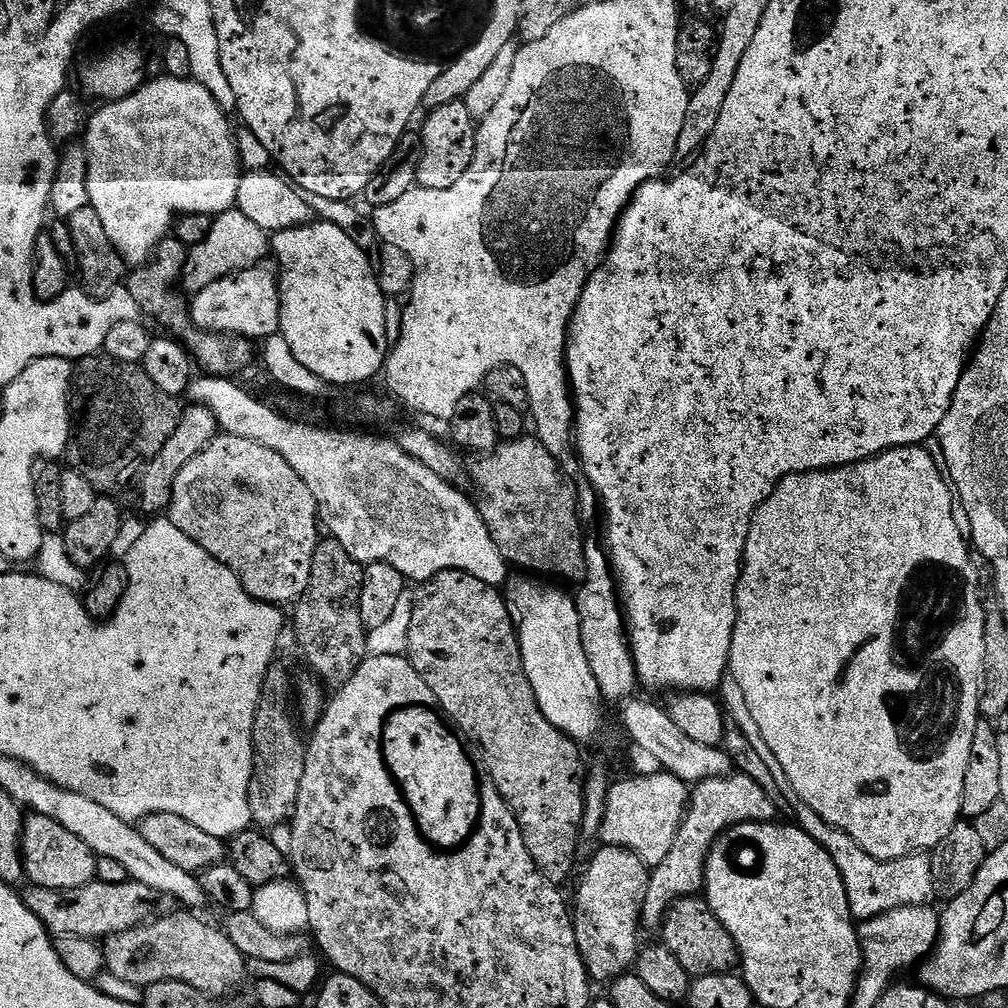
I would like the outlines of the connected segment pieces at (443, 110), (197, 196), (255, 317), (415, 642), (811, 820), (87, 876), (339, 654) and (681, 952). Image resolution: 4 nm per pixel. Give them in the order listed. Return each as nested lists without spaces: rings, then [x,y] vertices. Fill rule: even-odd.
[[[455,100],[446,106],[438,106],[427,113],[420,133],[420,161],[416,182],[430,190],[450,190],[470,166],[476,153],[478,122],[470,114],[463,100]]]
[[[160,74],[157,80],[149,79],[134,94],[130,94],[121,100],[114,100],[105,103],[96,113],[89,115],[86,120],[86,127],[82,133],[82,145],[85,150],[84,161],[86,168],[86,188],[89,191],[88,204],[94,210],[98,210],[98,218],[102,218],[102,226],[106,226],[106,234],[110,242],[118,250],[118,254],[123,258],[125,265],[139,266],[148,263],[152,259],[155,250],[162,241],[169,239],[177,219],[186,215],[204,214],[210,217],[217,217],[221,212],[229,212],[236,207],[238,198],[238,186],[242,175],[242,161],[240,150],[236,147],[236,137],[234,127],[228,121],[229,113],[219,105],[210,94],[206,86],[193,78],[182,76],[169,76]]]
[[[267,263],[255,264],[195,293],[190,300],[192,323],[203,332],[243,336],[253,342],[263,342],[277,335],[280,331],[280,282],[277,273],[268,267]]]
[[[446,570],[434,578],[423,581],[419,585],[420,593],[412,600],[412,617],[410,618],[410,642],[406,653],[408,661],[422,674],[422,682],[434,690],[434,698],[450,714],[452,721],[464,731],[465,736],[472,741],[478,749],[485,766],[488,767],[490,778],[494,786],[502,794],[502,798],[507,802],[508,809],[514,814],[518,826],[522,830],[522,838],[526,842],[526,850],[530,850],[530,858],[538,866],[538,870],[552,884],[564,886],[564,883],[572,876],[572,871],[576,868],[576,851],[580,848],[582,841],[582,829],[584,827],[584,783],[586,780],[586,767],[584,760],[580,757],[581,745],[577,741],[571,740],[565,732],[559,732],[548,721],[546,714],[538,706],[538,698],[534,698],[534,690],[530,686],[530,678],[526,678],[526,670],[522,662],[522,650],[520,649],[520,635],[516,633],[516,624],[512,621],[512,615],[508,609],[508,601],[505,593],[495,584],[482,582],[482,578],[474,578],[474,574],[466,574],[458,570]]]
[[[793,799],[791,803],[795,812],[795,823],[799,824],[806,834],[810,834],[810,838],[814,838],[814,842],[821,844],[830,854],[830,858],[834,858],[834,866],[838,866],[838,870],[842,874],[842,882],[846,886],[846,894],[850,898],[853,921],[863,922],[878,914],[898,910],[902,906],[928,904],[933,899],[934,874],[932,873],[931,855],[917,854],[915,856],[903,856],[897,860],[879,860],[866,854],[866,850],[862,850],[862,846],[858,846],[858,842],[854,842],[854,838],[850,838],[846,832],[832,824],[827,824],[818,814],[814,814],[814,810],[810,810],[810,806],[806,806],[806,802]]]
[[[29,815],[24,822],[24,831],[20,838],[20,853],[24,859],[25,877],[37,888],[50,890],[74,890],[86,886],[96,879],[96,855],[77,838],[70,834],[66,826],[58,826],[45,816]]]
[[[321,539],[315,548],[314,562],[311,563],[310,581],[306,590],[296,602],[294,614],[294,634],[300,646],[303,658],[308,662],[312,673],[325,685],[337,688],[353,676],[354,671],[361,665],[368,651],[368,629],[362,622],[361,592],[364,581],[365,567],[346,552],[346,548],[337,540]]]
[[[699,895],[683,896],[669,906],[664,916],[663,932],[664,947],[674,954],[674,958],[678,958],[678,962],[682,962],[682,970],[686,970],[689,977],[719,976],[731,973],[737,967],[738,953],[734,938],[730,938],[726,926],[718,922],[707,900]]]

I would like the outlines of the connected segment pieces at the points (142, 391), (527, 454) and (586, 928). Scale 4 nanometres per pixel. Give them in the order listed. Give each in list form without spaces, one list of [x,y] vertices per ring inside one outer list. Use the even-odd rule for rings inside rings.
[[[103,354],[85,356],[79,361],[74,376],[74,391],[70,397],[72,436],[68,439],[67,467],[82,474],[82,478],[86,478],[86,482],[90,482],[100,496],[119,497],[119,492],[126,491],[132,483],[133,487],[141,479],[148,464],[177,429],[182,411],[180,403],[177,397],[158,390],[158,386],[150,382],[150,374],[146,374],[140,364],[118,362]]]
[[[525,434],[518,440],[506,440],[497,444],[492,452],[485,452],[472,468],[472,488],[476,491],[474,503],[480,509],[480,517],[494,538],[494,546],[503,554],[509,565],[525,568],[525,573],[539,574],[544,578],[557,576],[560,580],[579,582],[584,579],[586,558],[584,541],[586,533],[580,525],[582,513],[576,498],[573,481],[564,475],[560,463],[546,450],[535,435]]]
[[[613,844],[600,846],[592,856],[574,900],[576,941],[582,962],[593,981],[611,982],[625,975],[635,965],[642,947],[640,915],[646,902],[650,869],[648,865],[625,848]]]

